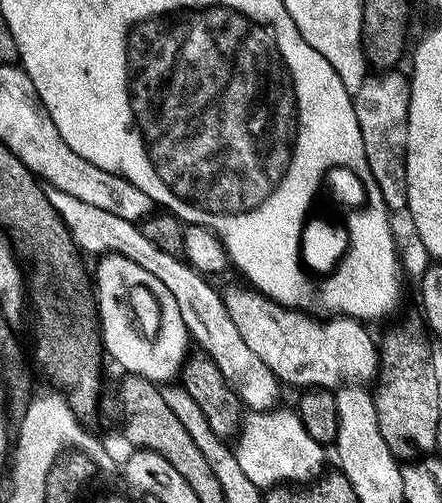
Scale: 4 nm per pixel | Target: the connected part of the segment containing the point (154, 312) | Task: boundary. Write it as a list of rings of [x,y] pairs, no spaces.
[[[107,256],[100,262],[103,263],[96,274],[94,271],[93,278],[99,281],[99,318],[103,321],[101,342],[106,353],[108,350],[112,360],[120,362],[128,375],[142,376],[156,384],[174,383],[182,375],[184,363],[189,357],[187,345],[191,346],[193,341],[181,318],[181,308],[177,308],[177,300],[173,300],[173,292],[169,292],[169,288],[165,288],[157,276],[145,272],[145,268],[127,258]]]

